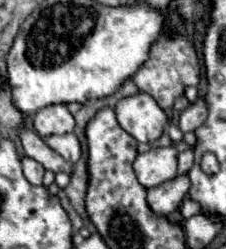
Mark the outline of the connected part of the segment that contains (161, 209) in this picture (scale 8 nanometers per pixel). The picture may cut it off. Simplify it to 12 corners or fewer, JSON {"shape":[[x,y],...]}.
{"shape":[[179,175],[147,189],[155,215],[167,217],[179,209],[189,177]]}

